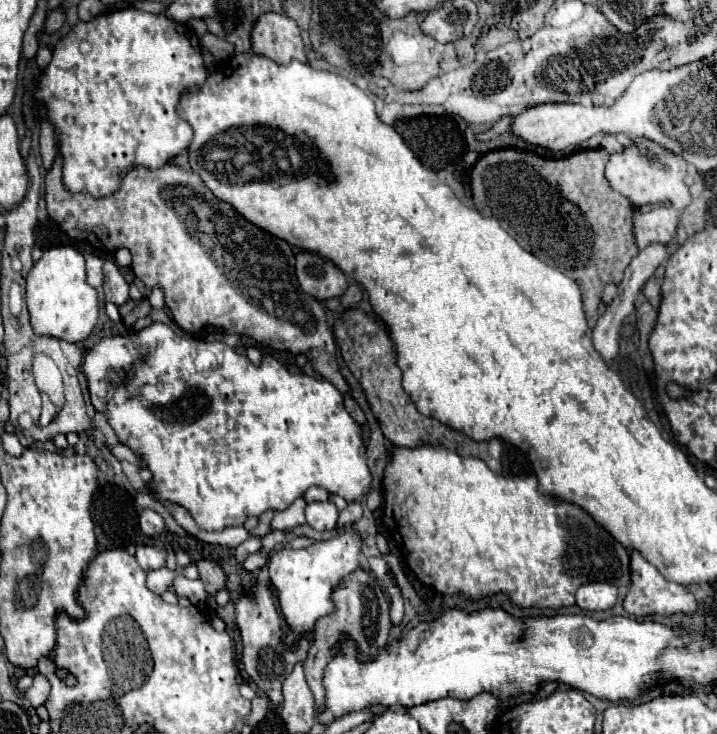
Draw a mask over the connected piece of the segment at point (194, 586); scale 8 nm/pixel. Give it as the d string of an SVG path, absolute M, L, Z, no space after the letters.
M176 577L174 579L174 591L180 595L180 597L186 597L192 605L202 605L208 597L206 589L204 589L204 583L200 579L186 579L186 577Z

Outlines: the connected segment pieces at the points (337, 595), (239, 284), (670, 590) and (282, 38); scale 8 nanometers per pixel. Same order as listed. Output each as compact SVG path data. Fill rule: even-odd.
M356 569L346 575L346 579L340 581L340 585L332 591L332 603L334 611L330 615L324 615L316 621L312 631L312 643L308 649L308 657L304 661L304 673L308 679L308 685L314 693L316 705L322 705L324 701L324 687L322 687L322 671L328 665L328 659L336 653L336 645L344 635L350 635L360 643L360 659L370 659L376 655L376 651L388 641L390 631L390 613L388 613L388 599L376 581L376 575L366 569Z
M56 157L52 171L46 173L46 207L50 217L74 239L88 241L95 249L112 253L120 247L130 249L132 269L148 287L160 285L166 295L166 305L174 321L190 333L198 333L204 325L214 325L226 333L238 333L256 339L258 343L292 353L304 353L314 369L332 381L342 393L350 387L338 371L334 337L326 323L324 307L302 291L294 273L294 251L284 241L244 219L230 203L216 199L216 195L202 183L202 179L176 165L166 163L162 169L132 169L118 193L94 199L86 193L70 193L62 185L62 159Z
M632 551L630 559L632 559L632 585L630 585L630 591L628 591L626 599L624 599L624 609L630 615L634 615L634 617L654 615L654 613L658 613L658 615L674 615L678 611L684 611L684 613L694 613L696 611L696 599L688 591L688 587L664 579L656 571L656 567L650 565L638 551Z
M262 13L250 33L252 51L276 63L290 63L290 59L306 61L300 29L294 19L278 13Z

